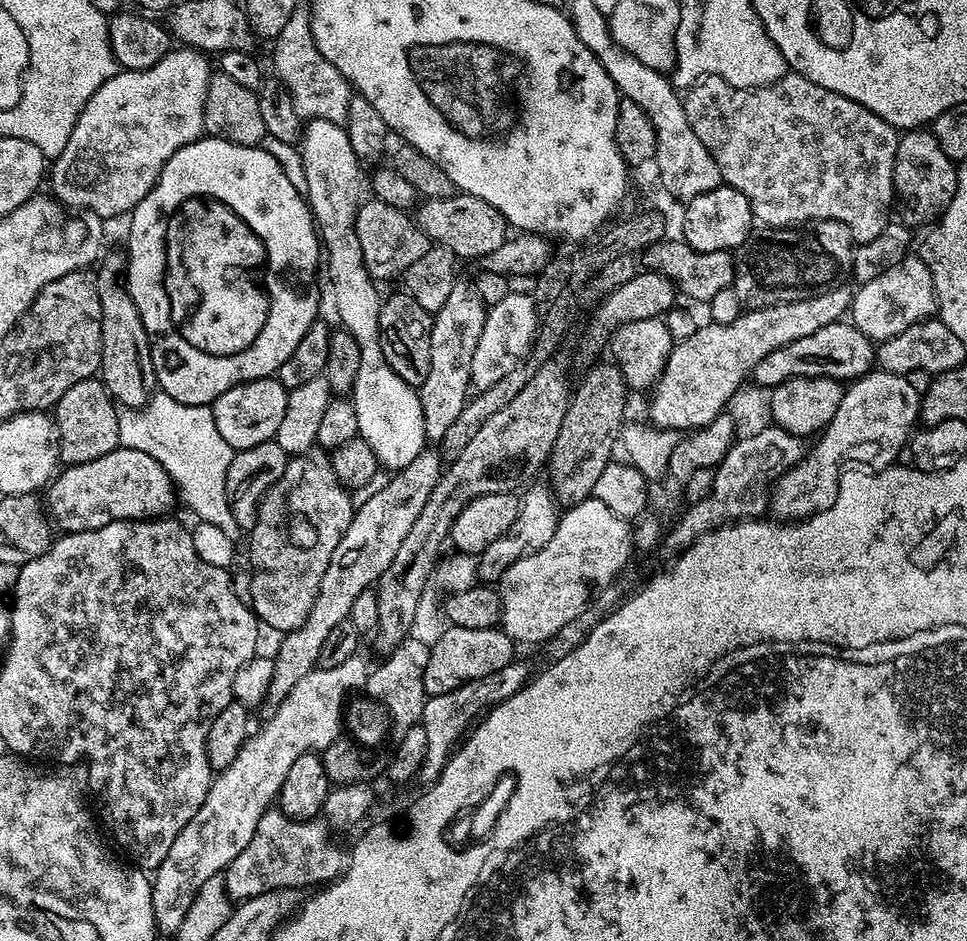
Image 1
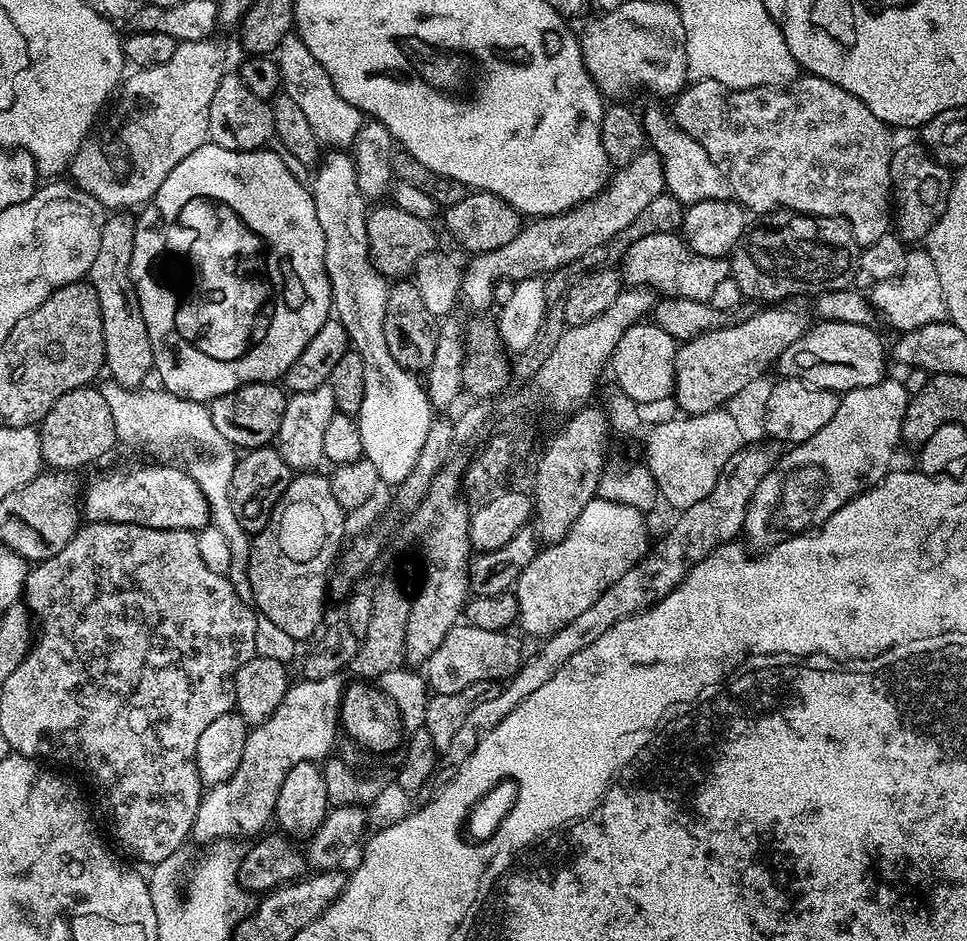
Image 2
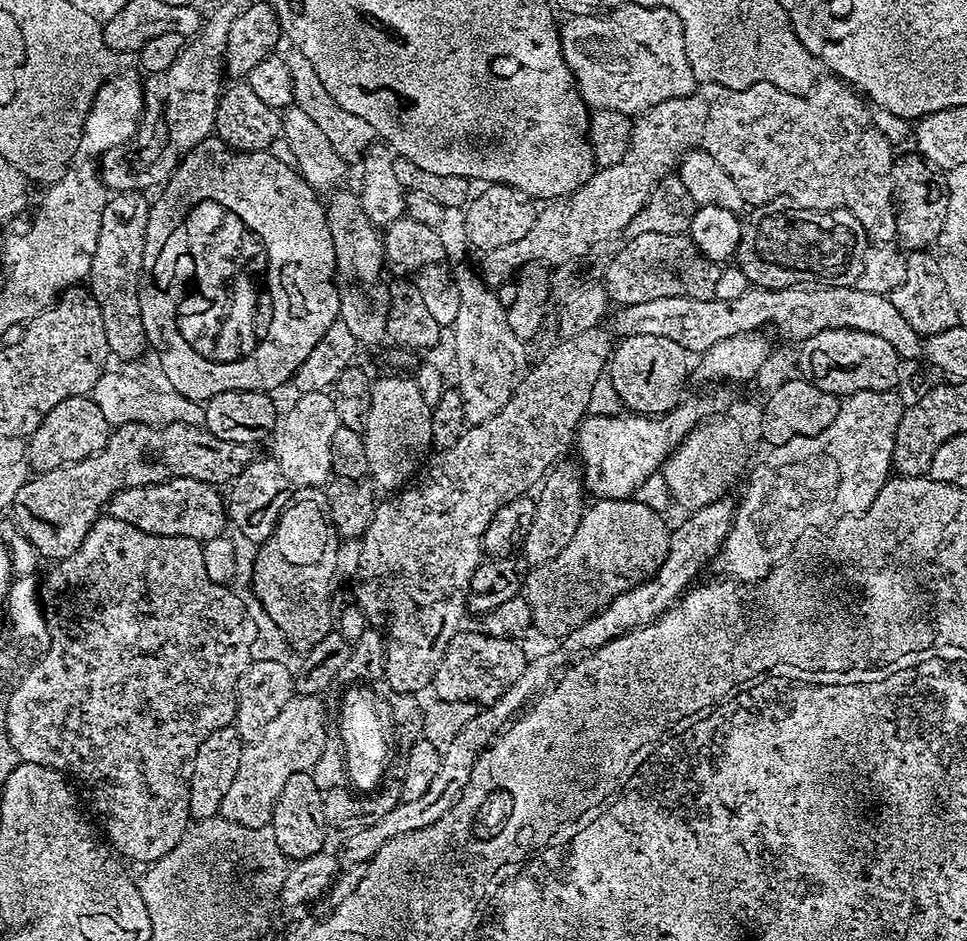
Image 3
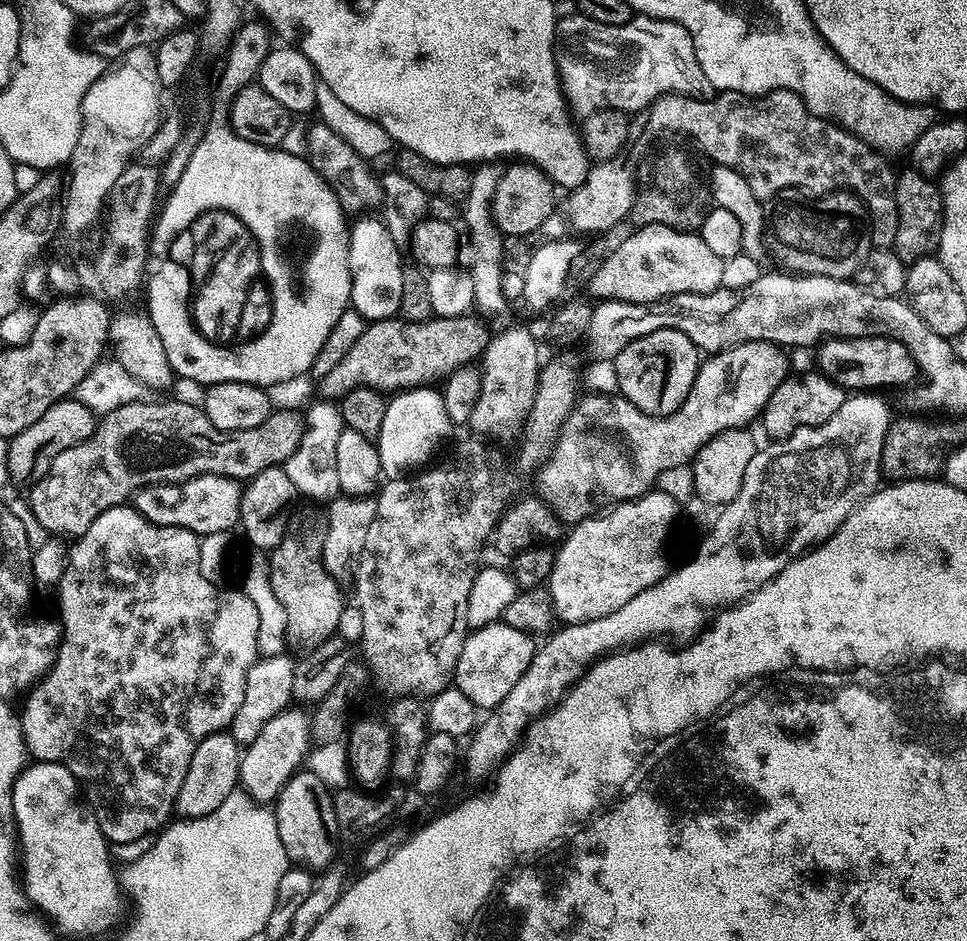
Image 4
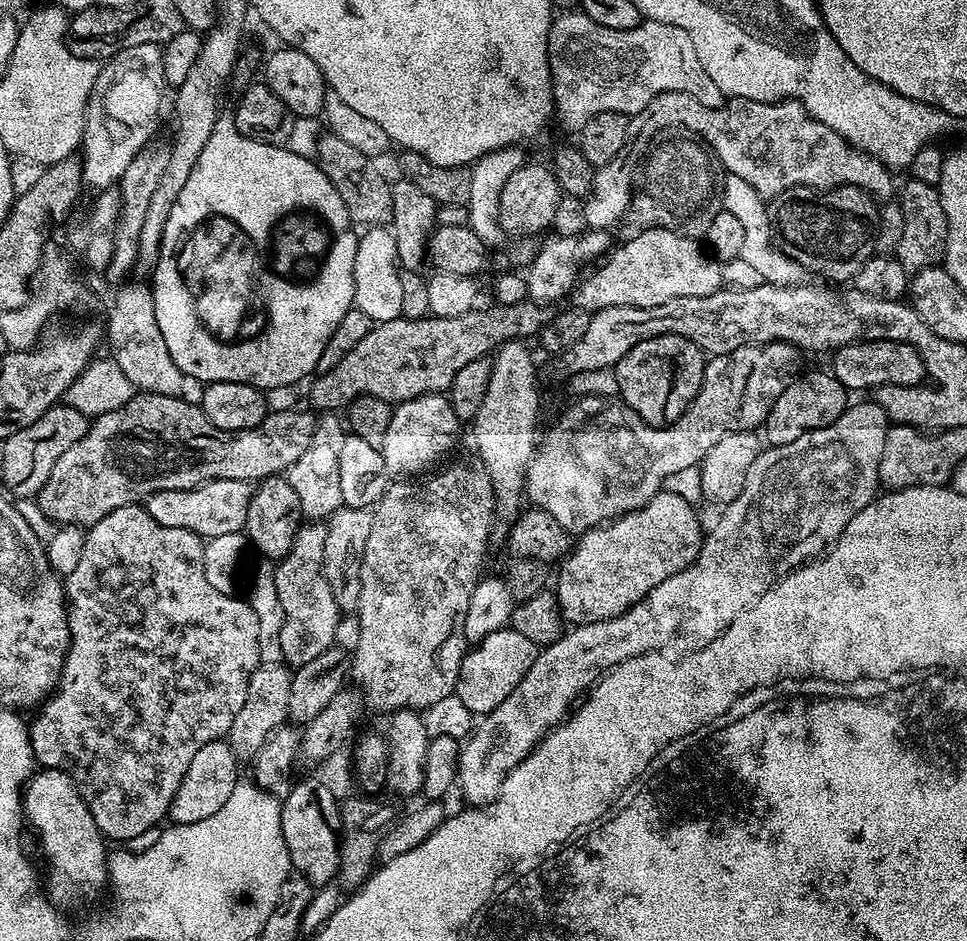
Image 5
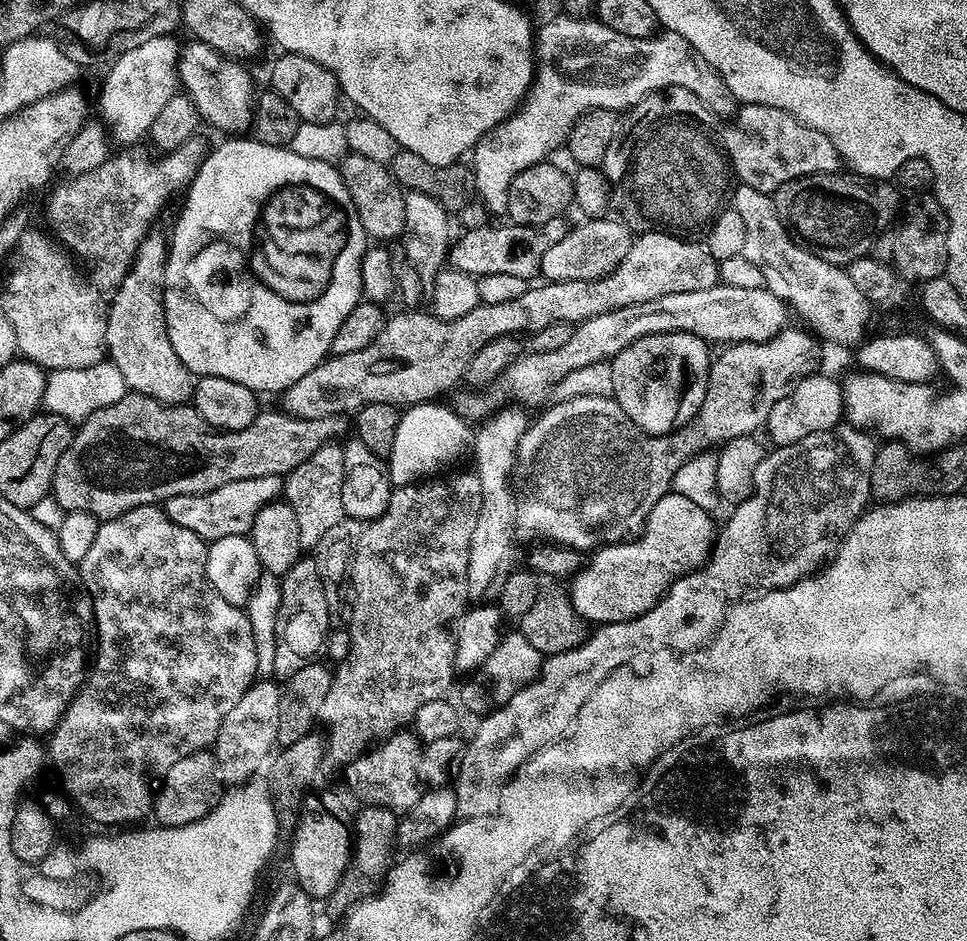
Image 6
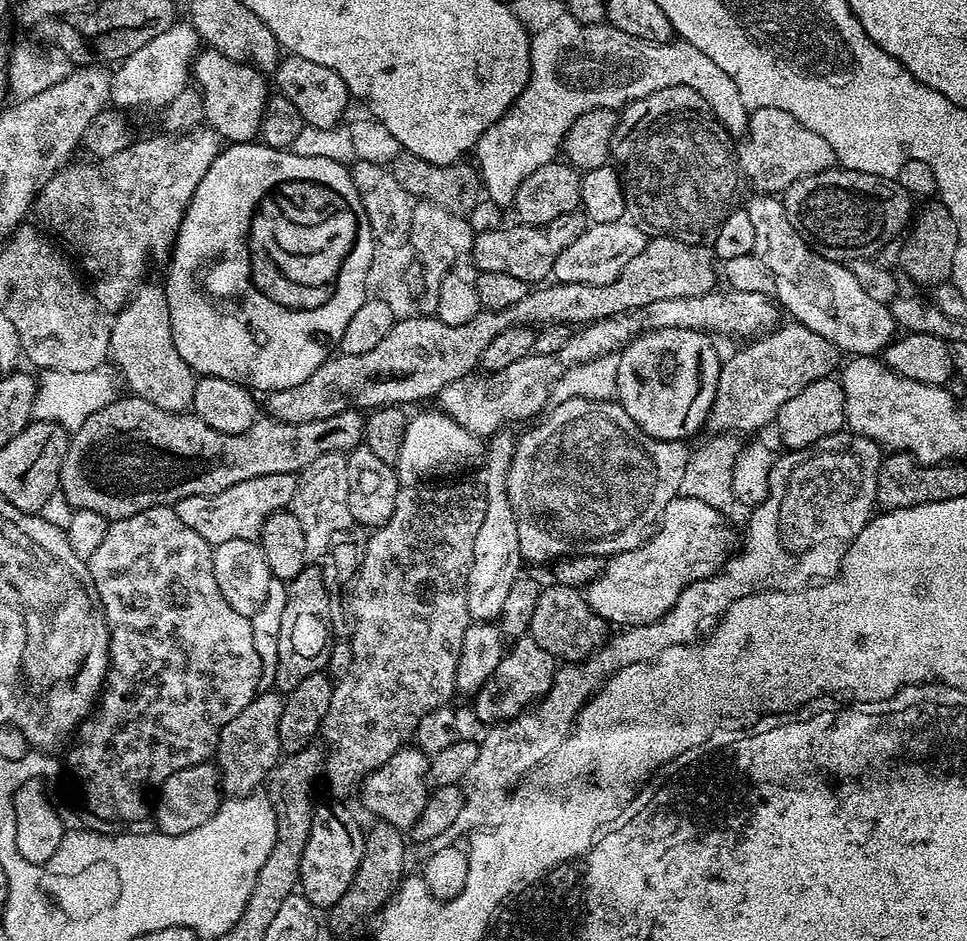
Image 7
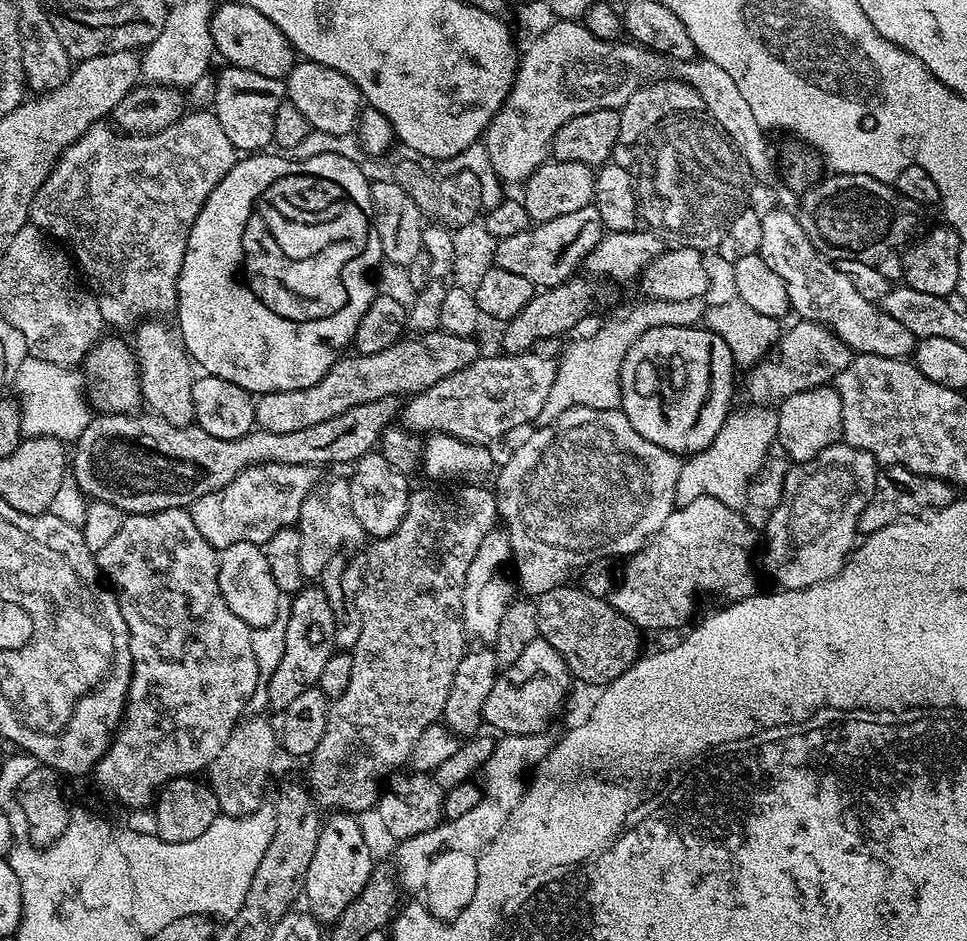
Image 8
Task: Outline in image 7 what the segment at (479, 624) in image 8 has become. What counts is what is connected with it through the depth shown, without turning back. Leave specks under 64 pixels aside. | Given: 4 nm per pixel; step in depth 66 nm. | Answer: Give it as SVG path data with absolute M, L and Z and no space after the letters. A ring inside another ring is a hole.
M501 430L486 444L486 455L482 465L484 484L482 491L486 498L486 514L478 534L474 534L474 558L466 586L466 606L469 617L476 622L492 622L499 617L502 602L509 595L514 582L522 576L522 559L518 542L518 526L512 503L506 490L506 478L512 456L516 452L516 440Z

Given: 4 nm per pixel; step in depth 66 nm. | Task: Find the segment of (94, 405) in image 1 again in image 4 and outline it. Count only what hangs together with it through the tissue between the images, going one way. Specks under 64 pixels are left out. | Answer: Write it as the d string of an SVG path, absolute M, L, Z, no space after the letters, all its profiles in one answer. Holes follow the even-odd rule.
M75 398L59 400L42 414L42 418L33 426L11 437L8 445L8 469L11 477L16 481L28 480L35 482L47 474L52 460L68 450L70 446L81 444L89 440L96 432L97 415L91 408Z

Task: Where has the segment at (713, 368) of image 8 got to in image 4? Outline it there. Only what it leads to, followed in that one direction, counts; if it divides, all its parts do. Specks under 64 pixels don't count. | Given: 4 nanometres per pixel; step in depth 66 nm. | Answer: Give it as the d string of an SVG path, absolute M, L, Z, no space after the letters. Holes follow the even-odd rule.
M654 330L654 334L630 342L614 361L619 395L646 414L669 416L686 402L686 394L690 394L702 363L702 353L686 334L678 330Z

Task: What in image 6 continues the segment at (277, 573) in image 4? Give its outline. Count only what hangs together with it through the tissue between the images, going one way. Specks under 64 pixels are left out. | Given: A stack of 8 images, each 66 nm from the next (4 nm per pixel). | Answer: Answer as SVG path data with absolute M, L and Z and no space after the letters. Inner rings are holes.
M302 558L294 562L294 566L280 576L280 589L282 602L276 623L274 673L281 681L287 682L302 667L321 659L320 651L328 640L328 631L334 626L334 619L328 600L329 589L320 577L320 567L315 559Z

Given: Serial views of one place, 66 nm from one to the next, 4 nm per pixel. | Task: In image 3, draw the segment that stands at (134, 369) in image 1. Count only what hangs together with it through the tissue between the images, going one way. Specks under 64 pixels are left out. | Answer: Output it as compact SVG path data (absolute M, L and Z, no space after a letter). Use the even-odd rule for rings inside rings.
M117 191L109 195L106 210L102 210L102 230L98 230L98 246L94 262L86 277L87 287L102 310L102 326L106 326L108 351L120 360L136 360L149 347L148 335L142 326L140 313L140 274L146 242L146 222L152 209L143 191Z

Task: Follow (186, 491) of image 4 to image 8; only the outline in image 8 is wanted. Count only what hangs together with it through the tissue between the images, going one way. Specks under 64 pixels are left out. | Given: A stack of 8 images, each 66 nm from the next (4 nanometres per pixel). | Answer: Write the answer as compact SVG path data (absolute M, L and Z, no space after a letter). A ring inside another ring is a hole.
M251 464L246 470L242 470L226 486L222 486L217 492L202 494L190 505L190 513L194 520L194 526L217 550L226 546L234 546L234 542L250 542L263 546L272 538L278 530L293 527L299 521L302 502L312 492L317 483L317 469L310 464Z

